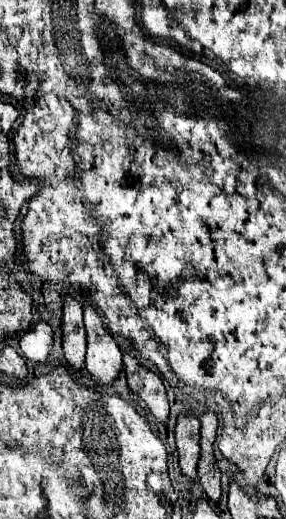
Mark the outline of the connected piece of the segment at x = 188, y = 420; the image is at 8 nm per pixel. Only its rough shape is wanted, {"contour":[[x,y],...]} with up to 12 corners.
{"contour":[[178,418],[174,428],[182,474],[196,480],[200,422]]}

